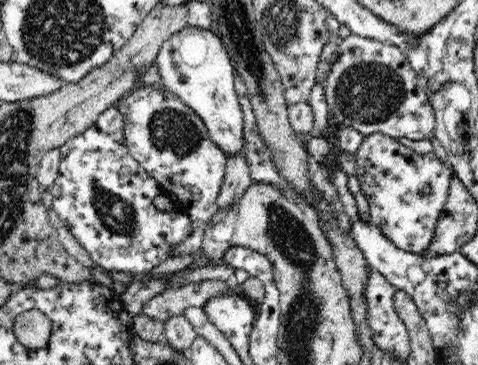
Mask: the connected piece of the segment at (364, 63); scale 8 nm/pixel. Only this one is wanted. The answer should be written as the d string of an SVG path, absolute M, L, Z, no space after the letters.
M351 34L337 47L334 65L325 88L327 106L336 116L338 126L350 126L364 135L381 133L396 140L408 138L433 141L436 137L436 117L430 99L419 85L416 73L395 46Z

